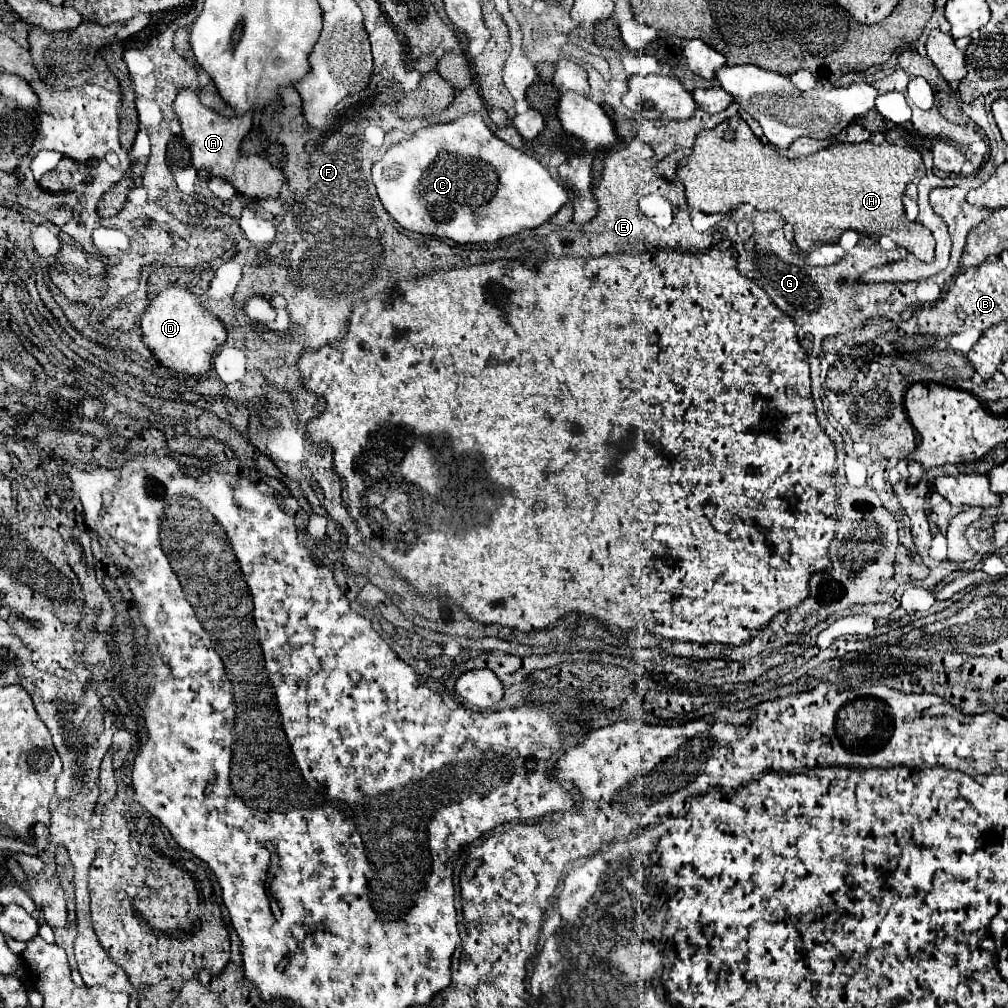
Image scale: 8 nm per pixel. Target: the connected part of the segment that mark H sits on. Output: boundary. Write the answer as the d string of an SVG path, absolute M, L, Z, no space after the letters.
M739 115L725 119L715 129L699 131L693 153L687 157L687 163L677 169L677 177L687 191L689 209L703 213L729 213L741 203L751 203L757 211L775 211L789 225L793 225L795 245L801 251L809 251L809 247L817 241L835 243L843 231L851 229L875 239L887 235L897 243L897 247L903 247L921 261L931 263L935 259L935 239L929 229L907 219L901 203L905 185L917 183L923 175L925 165L921 161L921 153L893 143L837 143L803 159L787 159L781 157L771 145L763 145Z

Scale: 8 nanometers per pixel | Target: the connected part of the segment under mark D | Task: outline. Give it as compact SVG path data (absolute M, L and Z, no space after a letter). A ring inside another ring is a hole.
M185 287L163 289L145 309L143 321L143 341L163 367L173 371L175 375L207 377L211 373L211 359L215 351L225 343L227 331L217 317L211 317L211 313L205 311L205 307L201 307L199 299L191 291L187 291Z

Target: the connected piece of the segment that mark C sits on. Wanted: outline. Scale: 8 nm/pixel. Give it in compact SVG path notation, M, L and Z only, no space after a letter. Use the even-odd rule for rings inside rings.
M465 115L465 117L461 117L457 121L451 121L451 123L437 123L437 125L431 125L431 127L419 129L411 139L405 139L401 143L389 147L385 157L373 165L373 183L377 187L377 193L379 193L379 199L381 199L383 207L387 209L387 213L403 229L409 229L409 231L415 231L415 233L423 233L423 235L441 237L441 239L451 239L455 243L495 243L499 239L503 239L503 237L517 235L517 233L521 233L525 229L535 229L535 227L543 225L545 221L549 221L567 201L567 191L549 175L549 171L537 159L533 159L533 157L525 155L523 151L513 149L505 141L497 139L489 131L489 127L483 123L481 115Z

